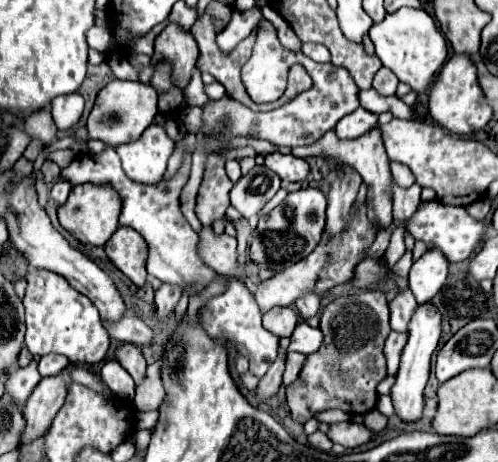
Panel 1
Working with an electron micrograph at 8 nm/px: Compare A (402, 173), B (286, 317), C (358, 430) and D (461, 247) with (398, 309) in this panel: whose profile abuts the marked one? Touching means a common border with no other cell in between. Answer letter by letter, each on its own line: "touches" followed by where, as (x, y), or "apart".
A: apart
B: apart
C: apart
D: apart

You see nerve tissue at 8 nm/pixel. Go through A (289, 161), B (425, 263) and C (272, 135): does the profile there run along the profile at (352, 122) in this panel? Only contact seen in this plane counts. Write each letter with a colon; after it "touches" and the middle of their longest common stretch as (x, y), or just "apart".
A: apart
B: apart
C: touches (345, 115)

